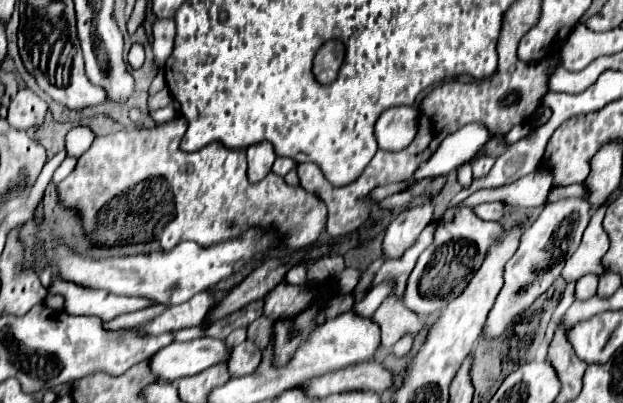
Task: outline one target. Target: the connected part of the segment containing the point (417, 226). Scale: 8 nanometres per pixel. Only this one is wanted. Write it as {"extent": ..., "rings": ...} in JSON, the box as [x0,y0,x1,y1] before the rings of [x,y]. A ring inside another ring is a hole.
{"extent":[382,202,434,258],"rings":[[[422,202],[412,210],[400,212],[386,228],[386,236],[382,242],[382,252],[386,258],[398,258],[418,238],[418,234],[430,224],[434,214],[434,202]]]}

